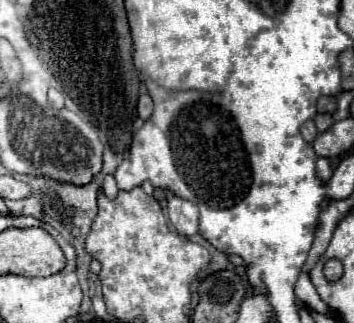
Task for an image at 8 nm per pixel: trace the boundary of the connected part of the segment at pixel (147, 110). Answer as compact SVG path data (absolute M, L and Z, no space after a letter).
M147 93L139 97L137 113L139 113L139 117L141 117L141 119L149 119L149 117L151 117L151 113L153 113L153 101L151 101L151 97L149 97Z

